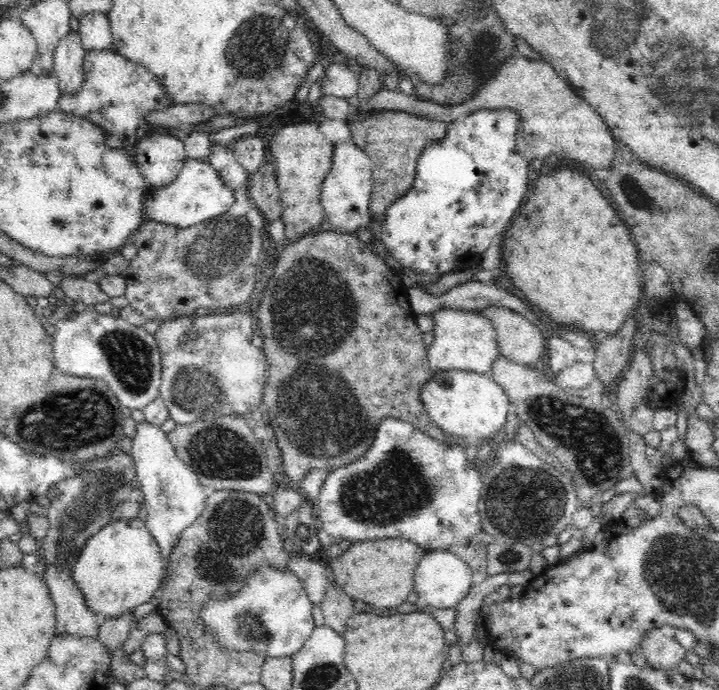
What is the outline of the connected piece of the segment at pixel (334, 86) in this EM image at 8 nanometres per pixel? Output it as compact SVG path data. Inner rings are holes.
M334 62L325 70L322 78L322 96L350 99L359 92L359 78L342 62Z

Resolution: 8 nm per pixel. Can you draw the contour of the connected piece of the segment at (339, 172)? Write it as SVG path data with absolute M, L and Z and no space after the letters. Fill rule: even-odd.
M352 138L334 145L333 159L330 172L324 178L320 203L324 207L327 220L335 228L345 228L348 233L367 229L371 212L369 209L373 188L372 159L354 143Z

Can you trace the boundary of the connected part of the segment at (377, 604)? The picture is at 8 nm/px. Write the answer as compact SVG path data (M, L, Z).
M400 537L355 541L346 544L341 555L329 560L331 576L355 601L366 602L376 609L394 608L406 603L413 592L417 566L427 553L420 545Z

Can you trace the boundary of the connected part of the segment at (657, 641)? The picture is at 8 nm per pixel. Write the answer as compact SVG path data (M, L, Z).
M659 628L645 632L639 646L647 664L655 669L678 668L689 652L674 637L666 636Z

